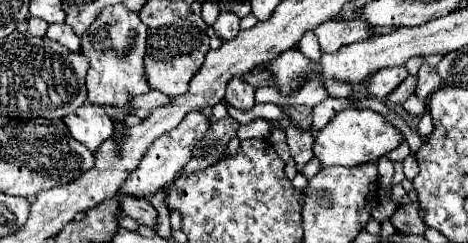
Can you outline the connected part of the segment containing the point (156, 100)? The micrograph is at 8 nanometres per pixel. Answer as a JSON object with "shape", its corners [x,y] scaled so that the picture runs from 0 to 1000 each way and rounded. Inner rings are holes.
{"shape":[[[323,366],[314,391],[306,391],[306,407],[288,407],[288,449],[314,449],[314,457],[327,457],[344,432],[357,432],[365,407],[331,366]]]}

